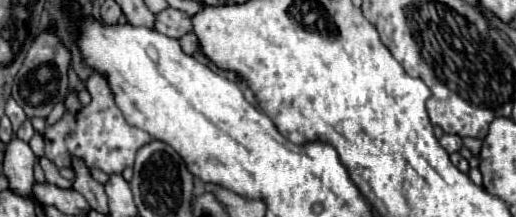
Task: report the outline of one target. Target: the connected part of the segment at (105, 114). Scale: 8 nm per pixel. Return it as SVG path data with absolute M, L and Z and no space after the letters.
M93 71L91 77L87 79L87 89L93 99L87 107L83 107L83 111L77 115L77 119L65 113L63 119L51 127L47 127L45 119L41 117L31 117L31 123L37 131L41 131L45 135L45 157L49 157L59 169L71 165L71 155L79 155L85 159L89 169L97 167L97 169L105 171L107 175L121 173L127 165L133 165L137 151L143 145L151 143L153 139L143 129L137 129L135 125L129 125L125 121L123 113L119 111L119 107L115 103L115 95L109 87L105 73Z

